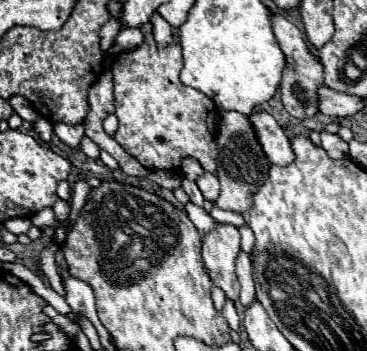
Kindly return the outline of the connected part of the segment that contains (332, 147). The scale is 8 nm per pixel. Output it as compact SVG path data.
M326 131L320 133L321 146L328 152L332 159L338 159L349 151L349 145L343 141L337 134L331 134Z

